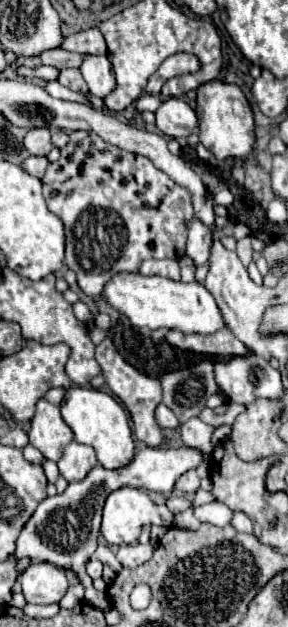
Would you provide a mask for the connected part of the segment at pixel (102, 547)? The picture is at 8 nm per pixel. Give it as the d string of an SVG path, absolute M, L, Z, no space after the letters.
M100 538L100 540L98 540L98 552L96 552L92 558L96 558L96 560L100 560L100 562L108 564L114 572L120 572L122 569L122 565L118 560L116 560L114 552L108 548L108 544L106 544L106 540L104 540L104 538Z

